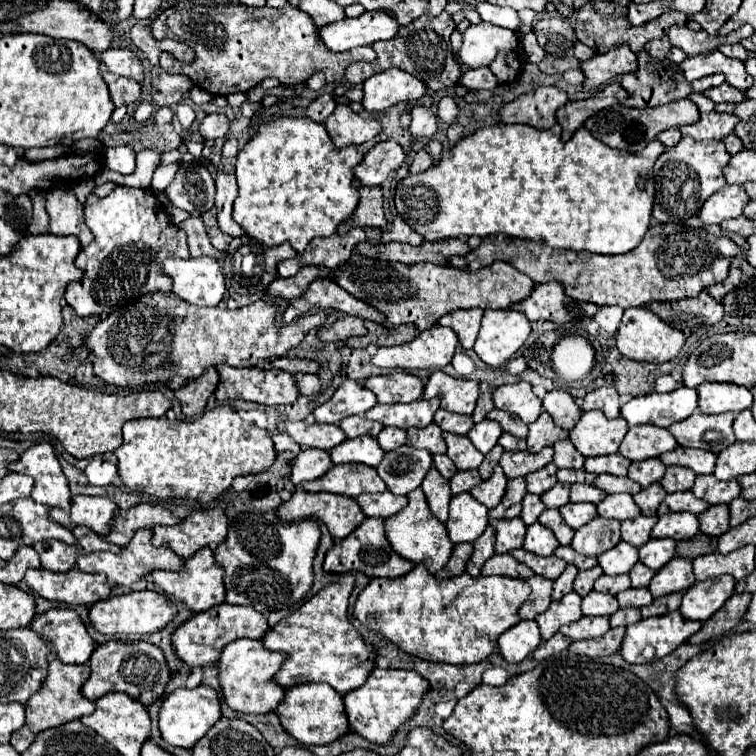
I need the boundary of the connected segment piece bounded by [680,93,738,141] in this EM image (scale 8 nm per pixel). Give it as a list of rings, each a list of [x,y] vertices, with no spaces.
[[[692,93],[688,99],[692,99],[700,109],[700,121],[696,125],[682,127],[682,135],[692,137],[696,141],[704,139],[724,139],[728,133],[734,131],[738,125],[738,117],[732,117],[728,113],[718,113],[714,107],[714,101],[704,97],[702,93]]]

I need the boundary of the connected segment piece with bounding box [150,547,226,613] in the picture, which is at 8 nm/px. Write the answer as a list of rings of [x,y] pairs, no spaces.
[[[202,547],[198,549],[198,553],[184,559],[184,567],[180,571],[150,571],[150,577],[166,595],[178,599],[194,613],[224,603],[226,589],[222,585],[222,569],[214,563],[214,555],[210,547]]]

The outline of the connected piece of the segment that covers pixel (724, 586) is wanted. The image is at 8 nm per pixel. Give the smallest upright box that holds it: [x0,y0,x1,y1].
[680,575,736,621]

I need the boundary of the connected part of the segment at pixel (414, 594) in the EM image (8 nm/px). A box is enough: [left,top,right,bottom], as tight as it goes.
[354,565,530,663]

